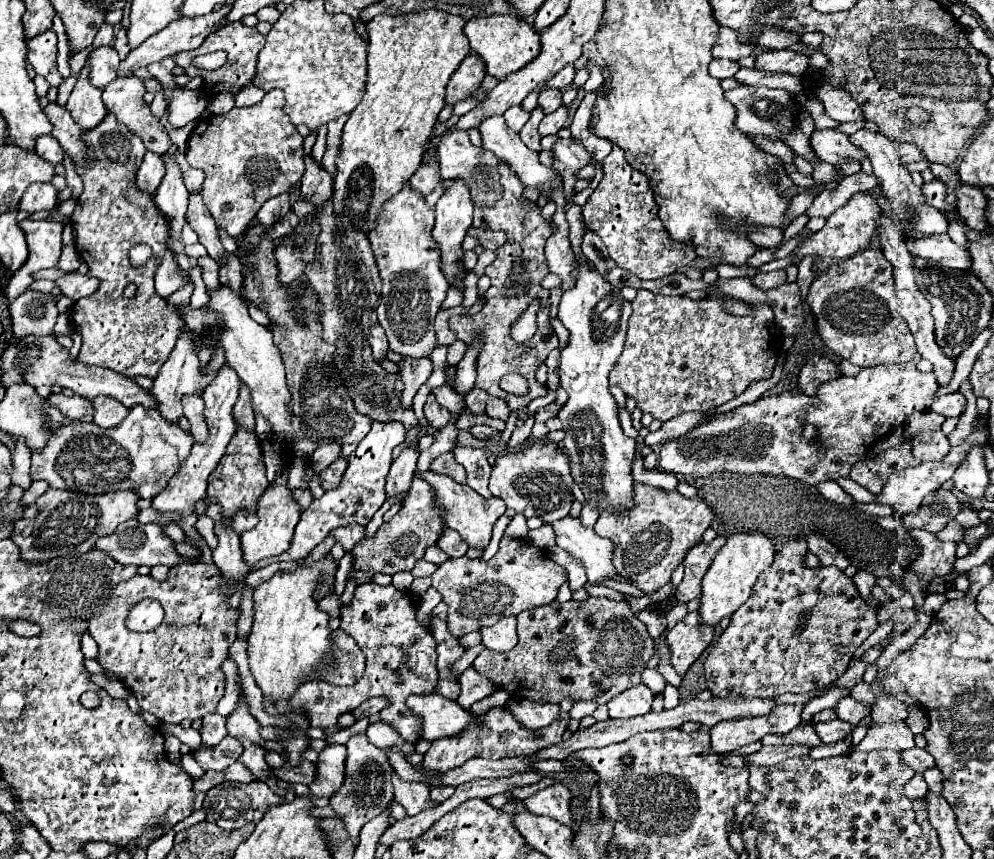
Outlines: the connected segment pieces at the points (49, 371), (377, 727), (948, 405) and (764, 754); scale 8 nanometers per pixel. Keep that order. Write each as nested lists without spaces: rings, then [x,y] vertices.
[[[51,335],[37,337],[37,345],[41,347],[39,361],[28,368],[25,383],[33,385],[33,387],[47,385],[47,387],[71,389],[73,393],[87,397],[87,399],[95,399],[97,395],[109,395],[109,397],[115,397],[117,401],[121,401],[125,407],[133,407],[137,403],[141,403],[145,407],[157,407],[155,397],[149,391],[141,389],[137,383],[133,383],[129,377],[115,373],[111,369],[103,369],[103,367],[95,367],[95,365],[83,365],[75,359],[69,359],[69,351],[63,349]]]
[[[381,721],[371,723],[367,727],[367,737],[379,749],[395,749],[395,751],[401,751],[405,757],[415,753],[415,743],[401,739],[401,735],[387,723],[381,723]]]
[[[961,393],[943,395],[943,397],[939,397],[939,399],[933,401],[931,409],[935,413],[945,415],[945,417],[959,417],[965,411],[965,397]]]
[[[781,745],[781,747],[761,747],[757,753],[749,755],[747,757],[747,763],[749,765],[755,765],[755,767],[773,767],[777,765],[779,761],[785,761],[789,757],[799,757],[799,755],[807,755],[809,753],[809,747],[803,747],[803,745]]]

